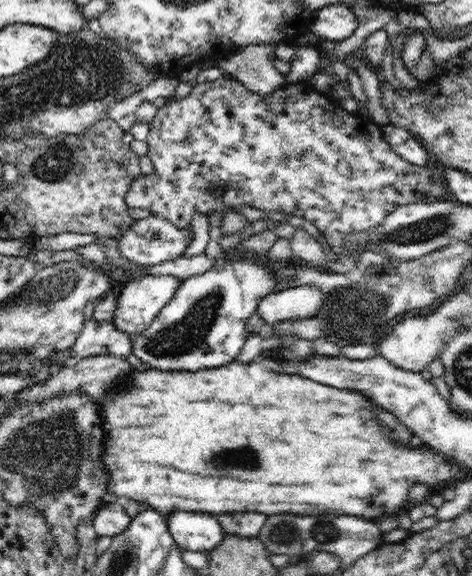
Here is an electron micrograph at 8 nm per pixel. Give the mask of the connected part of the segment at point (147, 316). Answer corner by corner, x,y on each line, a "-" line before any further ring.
145,275
134,281
128,281
126,286
120,290
120,296
114,308
114,318
110,321
118,329
131,335
144,332
152,324
152,320
158,316
158,312
172,300
182,283
182,279
172,275

